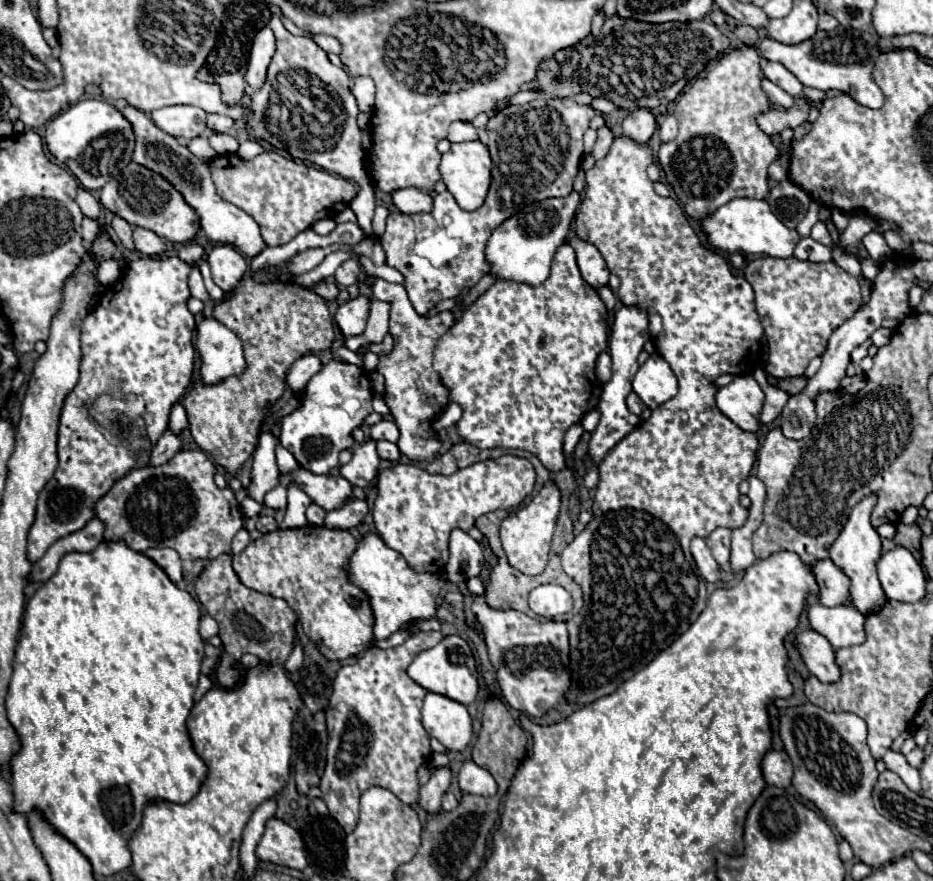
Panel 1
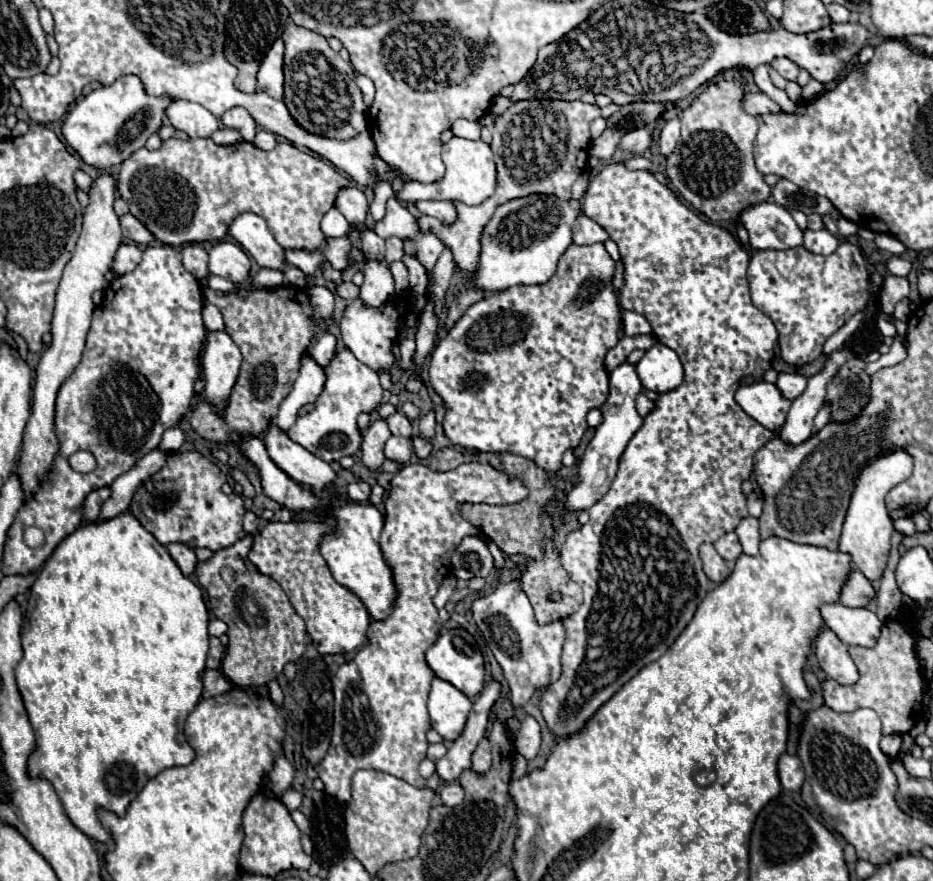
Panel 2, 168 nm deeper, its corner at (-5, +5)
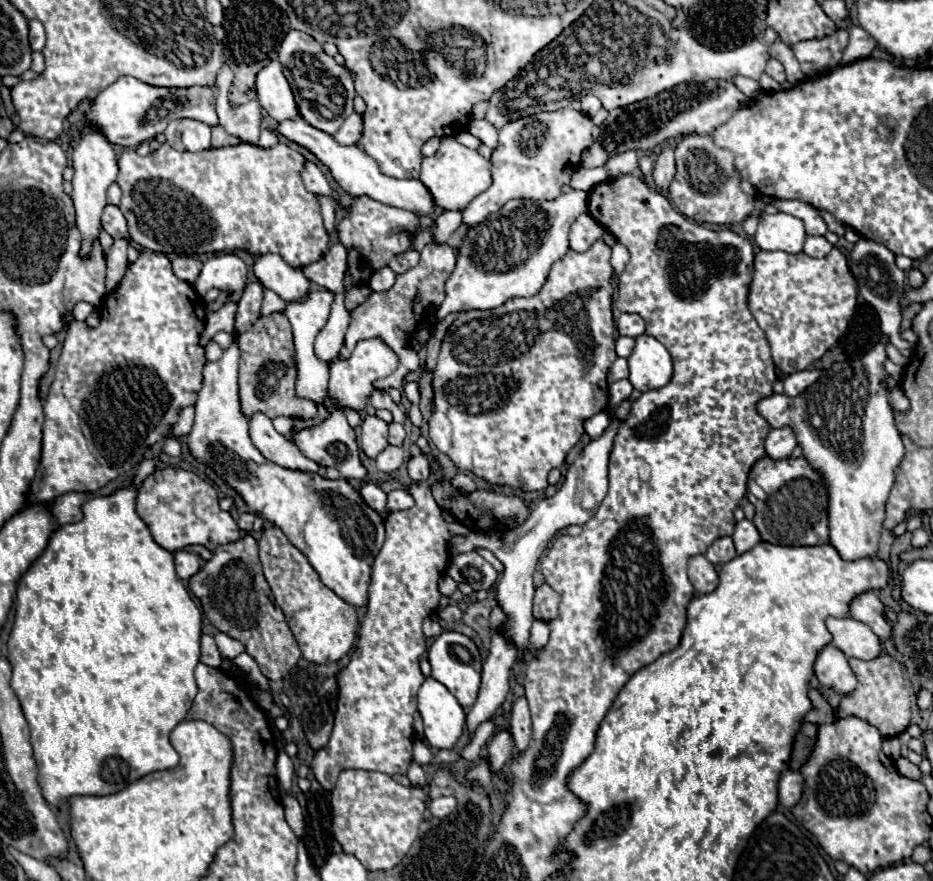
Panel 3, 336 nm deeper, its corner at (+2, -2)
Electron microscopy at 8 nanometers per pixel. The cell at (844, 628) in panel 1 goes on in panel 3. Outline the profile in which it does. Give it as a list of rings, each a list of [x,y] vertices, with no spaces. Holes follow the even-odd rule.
[[[851,616],[827,618],[827,628],[833,634],[833,644],[847,658],[873,660],[883,652],[883,646],[875,632],[867,624],[857,622]]]

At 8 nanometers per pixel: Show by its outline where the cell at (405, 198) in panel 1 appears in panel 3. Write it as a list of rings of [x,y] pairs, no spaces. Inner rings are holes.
[[[441,212],[435,216],[433,224],[433,242],[445,244],[449,236],[463,224],[463,214],[461,212]]]

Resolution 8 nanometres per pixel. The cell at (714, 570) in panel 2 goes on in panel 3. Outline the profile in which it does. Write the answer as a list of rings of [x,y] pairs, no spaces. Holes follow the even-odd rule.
[[[701,554],[693,556],[689,560],[689,580],[699,594],[709,594],[719,584],[719,576],[715,572],[715,566]]]

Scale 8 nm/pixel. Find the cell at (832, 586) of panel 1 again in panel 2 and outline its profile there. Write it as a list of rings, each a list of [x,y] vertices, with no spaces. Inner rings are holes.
[[[854,567],[842,585],[840,603],[848,607],[866,607],[872,597],[874,597],[874,589],[870,581]]]

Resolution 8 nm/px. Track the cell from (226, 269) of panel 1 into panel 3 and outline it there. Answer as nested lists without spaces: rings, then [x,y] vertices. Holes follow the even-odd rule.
[[[215,254],[211,256],[195,280],[195,290],[203,296],[207,290],[227,290],[231,294],[243,292],[247,284],[247,266],[237,254]]]

